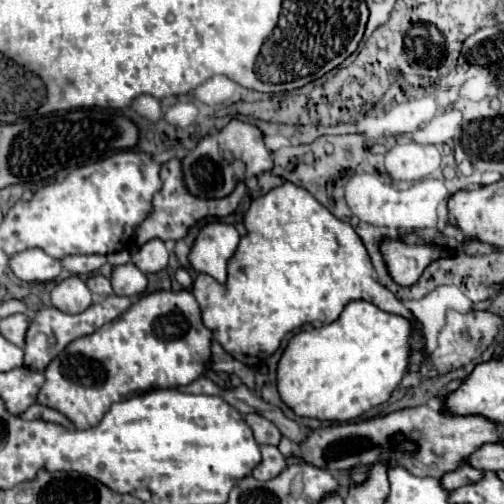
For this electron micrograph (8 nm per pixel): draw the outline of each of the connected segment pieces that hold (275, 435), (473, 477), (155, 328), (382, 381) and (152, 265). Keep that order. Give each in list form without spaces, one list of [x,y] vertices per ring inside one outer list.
[[[250,413],[250,415],[246,415],[244,419],[246,419],[246,423],[252,427],[254,437],[256,437],[256,441],[258,441],[260,445],[278,445],[278,443],[280,443],[282,435],[280,435],[278,427],[276,427],[272,421],[268,421],[268,419],[264,419],[264,417],[256,415],[256,413]]]
[[[464,465],[464,467],[460,467],[460,469],[456,469],[456,471],[448,473],[448,475],[444,475],[442,477],[442,487],[448,489],[448,491],[454,491],[454,489],[464,487],[468,483],[478,483],[482,477],[484,477],[482,469],[474,469],[470,465]]]
[[[156,291],[142,295],[128,311],[126,317],[118,317],[96,333],[72,341],[64,353],[60,353],[44,371],[46,383],[38,393],[38,403],[66,415],[76,429],[88,429],[100,423],[108,407],[122,401],[136,389],[168,389],[182,387],[198,379],[210,363],[210,339],[212,333],[204,327],[200,309],[192,293],[188,291]]]
[[[352,301],[344,307],[342,315],[334,323],[314,327],[310,331],[300,331],[288,341],[278,361],[276,373],[278,393],[282,401],[298,417],[314,417],[318,421],[340,421],[340,423],[352,421],[362,413],[370,411],[372,407],[384,403],[390,397],[390,393],[398,387],[408,365],[410,355],[408,337],[410,337],[408,319],[386,313],[368,301]]]
[[[152,239],[140,247],[136,255],[132,255],[132,263],[142,271],[142,273],[158,273],[166,269],[168,265],[168,249],[164,241]]]

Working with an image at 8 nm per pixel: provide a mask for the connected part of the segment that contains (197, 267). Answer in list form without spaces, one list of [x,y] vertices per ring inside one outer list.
[[[220,221],[208,223],[200,229],[188,261],[194,271],[206,273],[218,283],[224,283],[228,275],[228,259],[236,253],[238,243],[240,235],[232,225]]]

